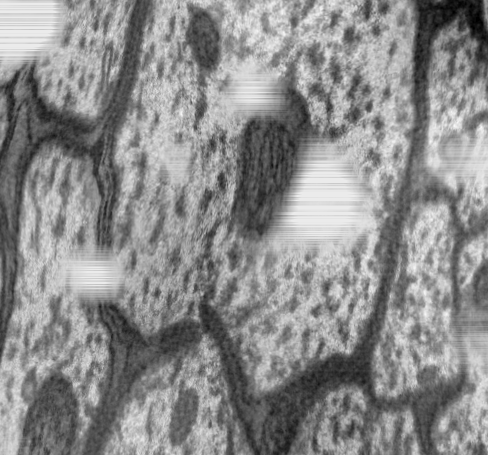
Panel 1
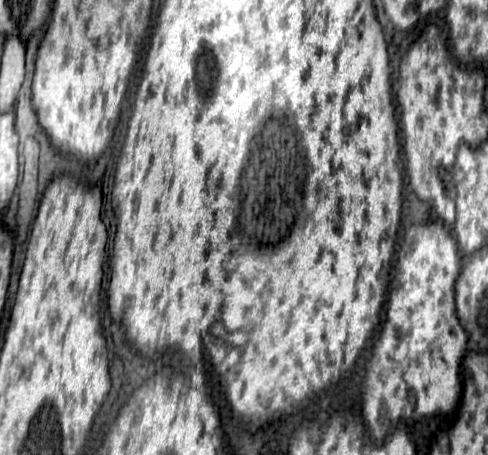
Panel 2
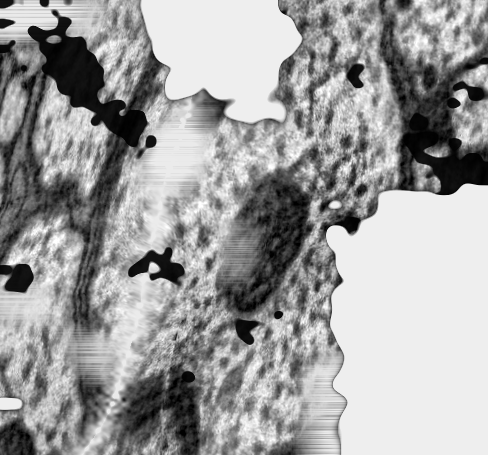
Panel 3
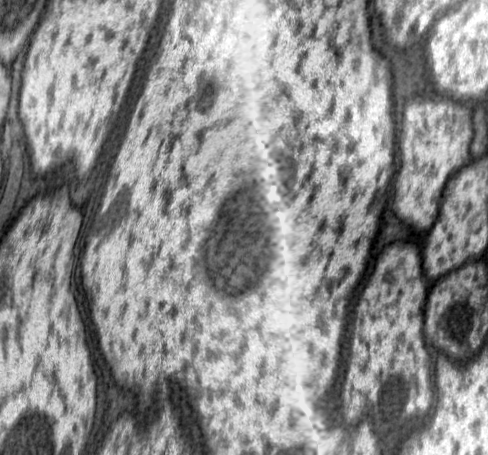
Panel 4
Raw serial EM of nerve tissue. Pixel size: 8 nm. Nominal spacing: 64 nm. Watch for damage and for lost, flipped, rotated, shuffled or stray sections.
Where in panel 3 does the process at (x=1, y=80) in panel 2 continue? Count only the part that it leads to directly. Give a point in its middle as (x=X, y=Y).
(x=10, y=119)

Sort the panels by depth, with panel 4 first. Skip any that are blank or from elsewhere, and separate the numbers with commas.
4, 3, 1, 2

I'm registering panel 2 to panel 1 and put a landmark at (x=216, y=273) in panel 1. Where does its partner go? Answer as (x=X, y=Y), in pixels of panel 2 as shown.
(x=216, y=301)

